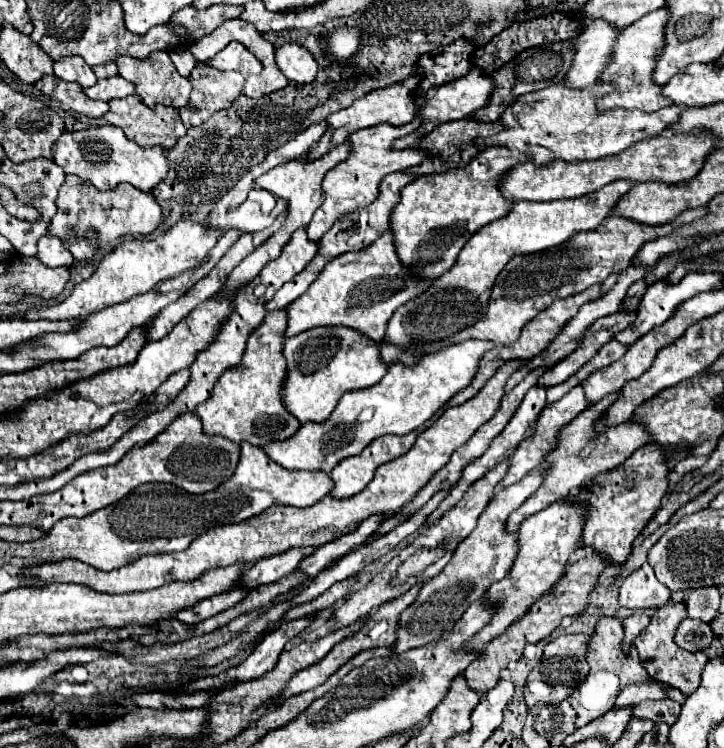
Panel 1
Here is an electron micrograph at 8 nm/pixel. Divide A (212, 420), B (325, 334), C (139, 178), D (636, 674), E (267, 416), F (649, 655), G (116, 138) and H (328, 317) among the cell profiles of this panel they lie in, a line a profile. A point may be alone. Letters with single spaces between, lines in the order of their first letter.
A E
B
C G
D
F
H

